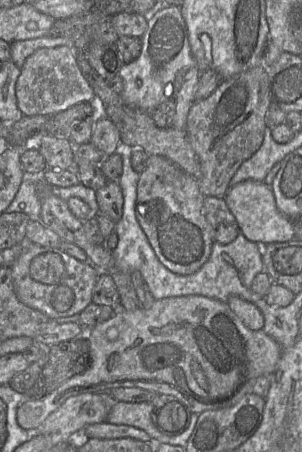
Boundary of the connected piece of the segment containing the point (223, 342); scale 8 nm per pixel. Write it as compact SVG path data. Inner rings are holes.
M200 295L166 297L156 300L149 308L115 311L110 319L86 330L86 338L90 346L90 367L66 380L42 399L21 404L16 414L21 428L38 429L70 397L83 393L106 392L120 387L137 387L172 395L182 402L185 399L176 392L177 389L203 403L226 400L246 378L269 376L280 358L279 345L272 337L263 330L246 327L227 302Z

